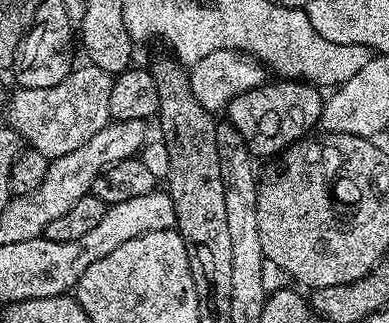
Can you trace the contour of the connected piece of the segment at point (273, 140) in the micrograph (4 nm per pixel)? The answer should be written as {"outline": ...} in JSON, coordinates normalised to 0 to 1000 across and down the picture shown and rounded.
{"outline":[[[697,245],[671,269],[609,294],[578,341],[581,372],[612,406],[658,492],[704,489],[758,440],[781,433],[828,368],[835,300],[812,266],[776,245],[707,248],[717,251]]]}

